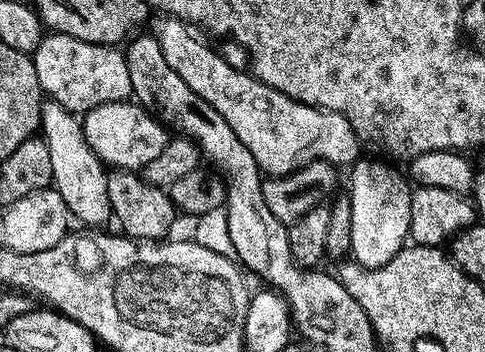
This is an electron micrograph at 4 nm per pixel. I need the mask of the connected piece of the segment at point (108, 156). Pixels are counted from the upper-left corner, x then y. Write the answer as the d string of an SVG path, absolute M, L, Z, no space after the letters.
M119 100L83 113L84 137L94 154L116 170L143 170L167 146L170 132L151 112L135 102Z

